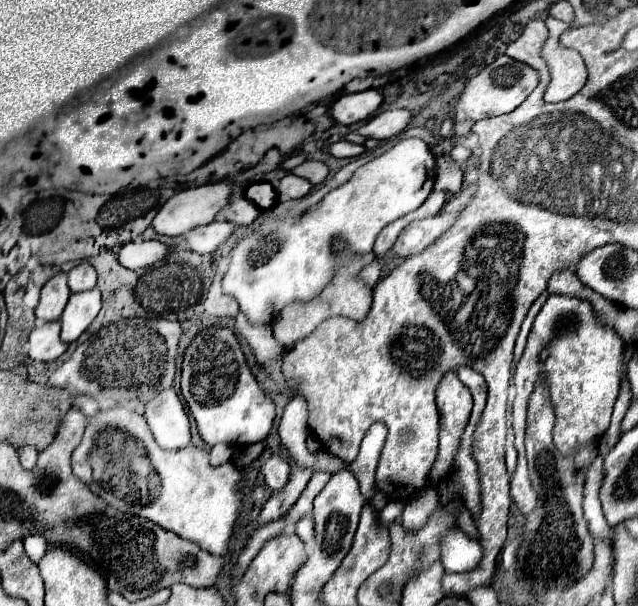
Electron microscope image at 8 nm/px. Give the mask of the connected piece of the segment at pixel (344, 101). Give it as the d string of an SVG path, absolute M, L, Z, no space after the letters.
M366 89L360 93L350 93L340 97L334 107L330 109L330 117L336 123L352 125L362 119L366 119L370 113L374 113L382 103L382 95L376 89Z

